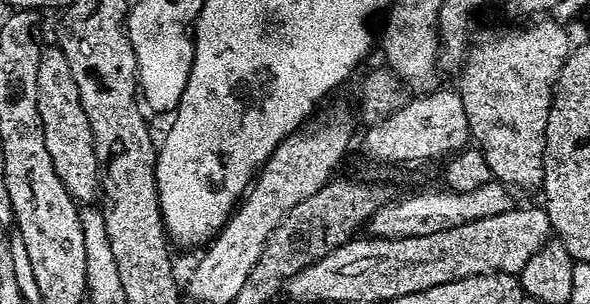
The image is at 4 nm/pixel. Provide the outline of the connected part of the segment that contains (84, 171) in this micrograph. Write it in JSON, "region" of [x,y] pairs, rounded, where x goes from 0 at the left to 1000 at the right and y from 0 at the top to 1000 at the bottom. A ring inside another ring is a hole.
{"region":[[[97,151],[73,155],[68,178],[68,217],[61,227],[61,336],[68,349],[68,401],[75,414],[75,480],[81,480],[81,507],[88,507],[88,546],[95,546],[102,599],[108,599],[115,638],[127,661],[158,661],[153,655],[169,618],[169,556],[156,414],[149,414],[149,375],[142,375],[142,349],[136,349],[136,296],[129,296],[129,257],[122,257],[115,191],[108,191],[105,161]]]}

